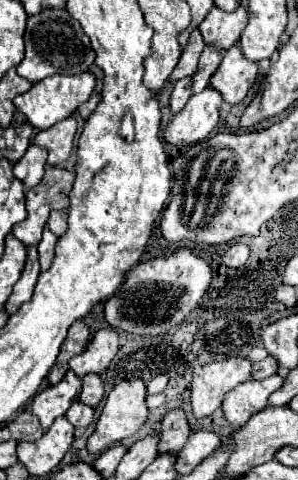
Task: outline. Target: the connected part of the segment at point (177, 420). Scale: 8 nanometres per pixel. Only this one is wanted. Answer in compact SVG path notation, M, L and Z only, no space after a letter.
M173 409L169 411L159 427L159 435L161 435L161 447L159 453L163 451L173 451L179 453L181 447L187 443L189 435L191 435L191 425L187 421L187 415L183 409Z

